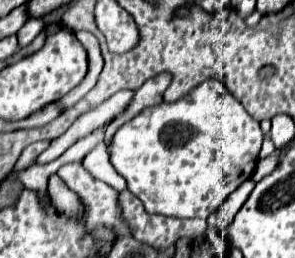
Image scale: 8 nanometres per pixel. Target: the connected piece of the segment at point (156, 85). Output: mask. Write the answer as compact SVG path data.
M168 71L158 73L156 77L148 79L148 81L146 81L138 91L136 91L136 95L134 95L134 99L130 101L130 107L126 109L126 113L124 113L122 117L118 117L116 121L110 123L104 141L108 143L108 139L112 137L112 133L114 133L122 123L126 123L128 119L132 119L138 111L142 111L142 109L146 109L146 107L150 107L150 105L162 103L162 99L164 99L164 91L168 89L170 83L172 83L172 75L170 75Z

